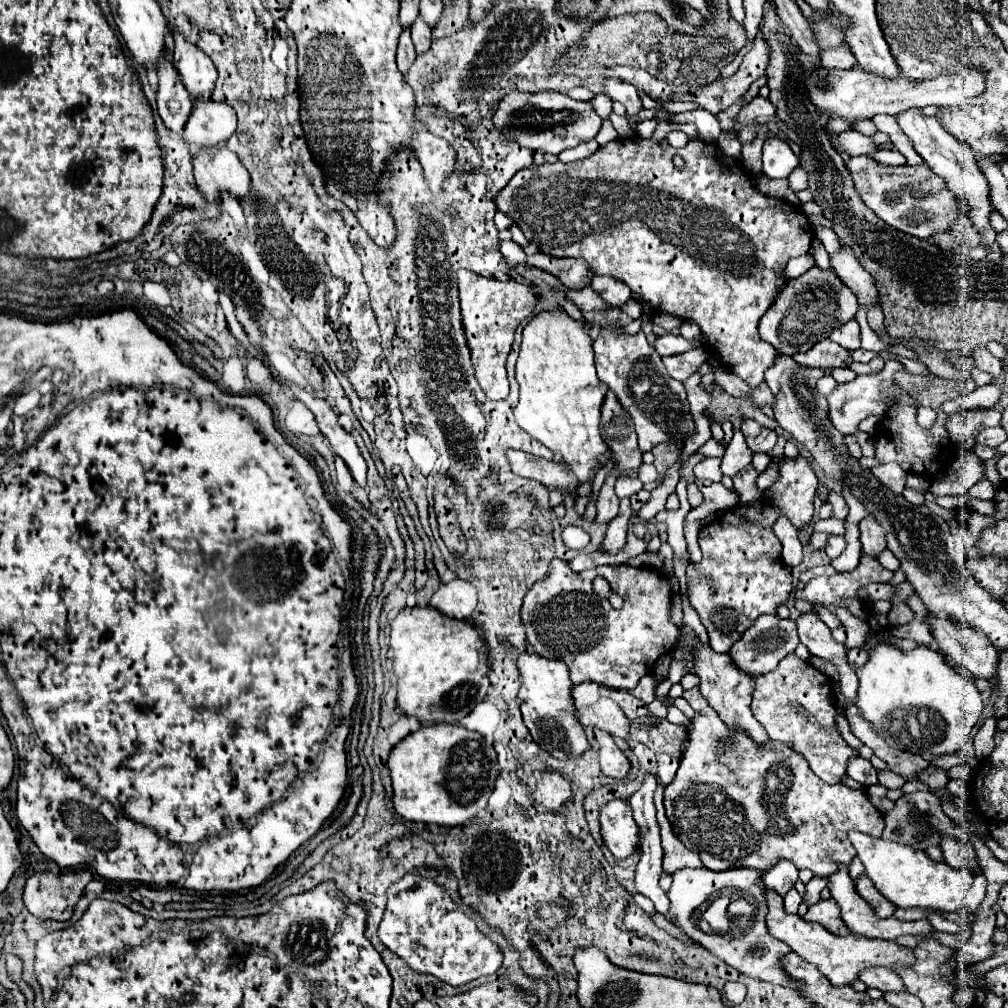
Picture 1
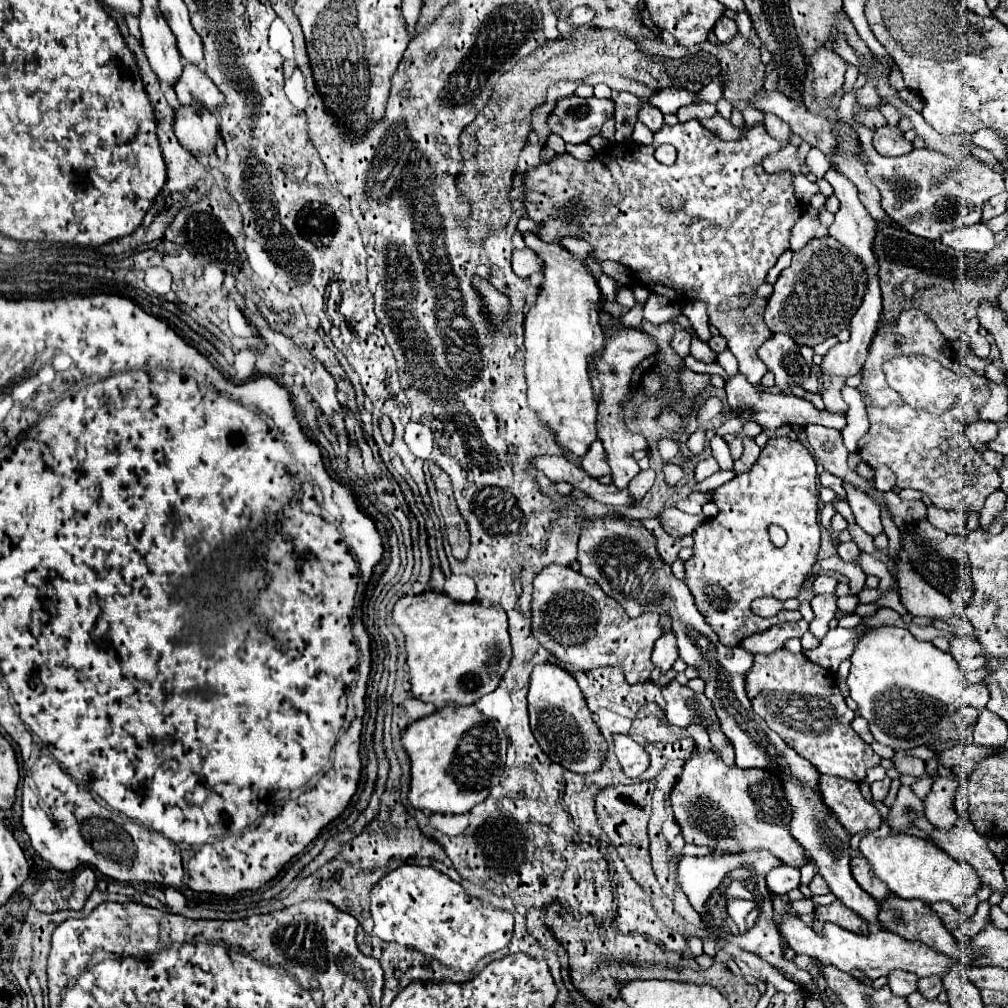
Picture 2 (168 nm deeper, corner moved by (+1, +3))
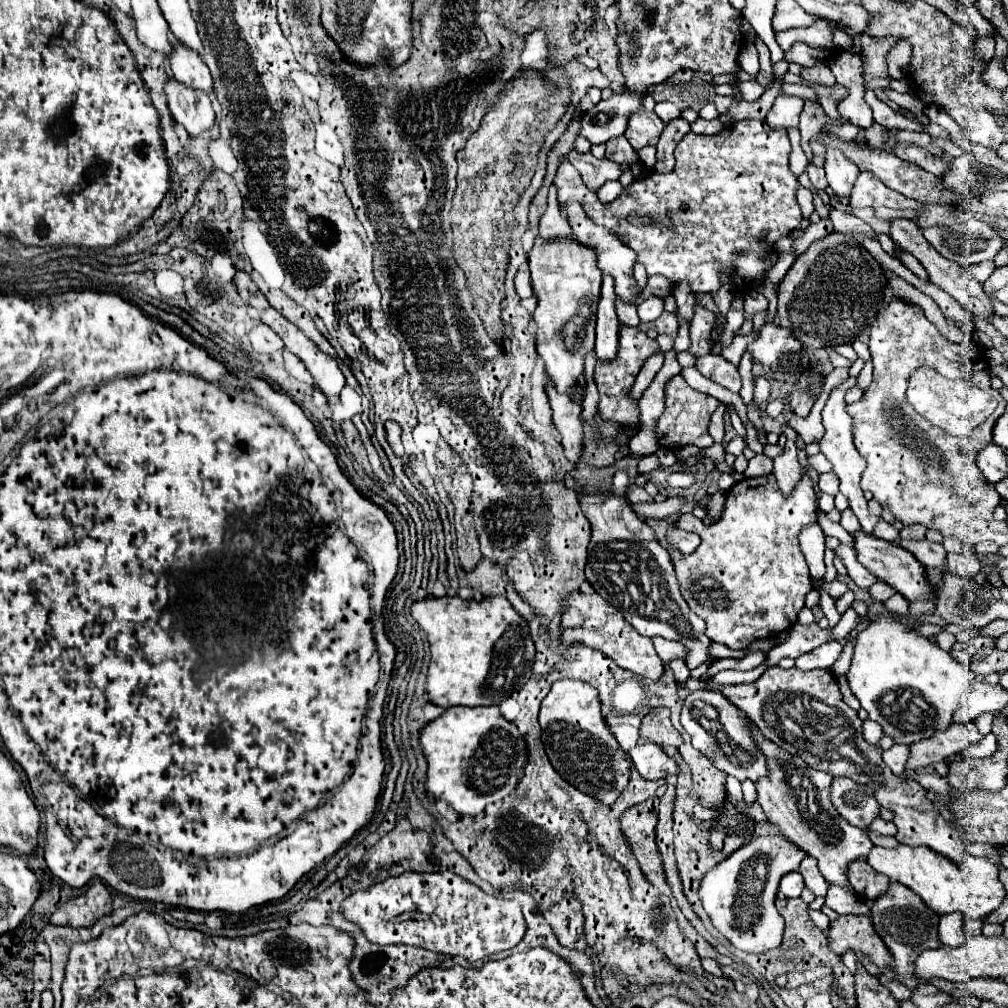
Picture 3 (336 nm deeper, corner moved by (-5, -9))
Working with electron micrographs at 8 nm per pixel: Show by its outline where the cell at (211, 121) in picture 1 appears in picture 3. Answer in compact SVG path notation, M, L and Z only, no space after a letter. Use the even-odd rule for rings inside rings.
M177 44L169 62L171 62L173 78L177 82L181 82L193 90L213 92L213 78L209 74L209 68L197 54L193 54L191 50L185 50L185 46Z

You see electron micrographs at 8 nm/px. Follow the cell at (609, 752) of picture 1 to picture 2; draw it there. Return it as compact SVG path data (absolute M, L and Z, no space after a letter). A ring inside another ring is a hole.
M613 736L615 738L615 754L619 758L619 764L623 766L623 772L631 778L641 776L649 768L649 754L641 744L637 744L631 736Z

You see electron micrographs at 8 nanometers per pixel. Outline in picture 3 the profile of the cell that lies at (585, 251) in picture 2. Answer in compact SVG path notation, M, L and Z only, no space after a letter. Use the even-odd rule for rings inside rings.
M551 186L549 190L549 206L545 210L545 214L539 220L539 236L545 240L553 240L553 238L573 238L573 230L561 210L559 210L559 202L557 202L557 194L555 194L555 186Z

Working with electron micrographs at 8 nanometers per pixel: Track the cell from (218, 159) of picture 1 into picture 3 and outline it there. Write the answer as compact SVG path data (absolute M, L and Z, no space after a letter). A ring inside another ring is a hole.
M167 80L167 102L171 116L177 124L181 124L189 136L201 136L215 126L215 110L207 94L199 90L189 90L179 82Z

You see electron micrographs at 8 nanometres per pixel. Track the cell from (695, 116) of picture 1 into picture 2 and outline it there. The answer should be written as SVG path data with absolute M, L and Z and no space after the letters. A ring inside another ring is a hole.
M639 121L633 130L632 140L637 144L652 145L653 133L647 130L647 127Z

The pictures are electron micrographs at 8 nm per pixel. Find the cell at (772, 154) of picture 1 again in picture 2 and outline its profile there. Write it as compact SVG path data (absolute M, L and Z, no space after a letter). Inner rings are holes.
M765 114L763 126L765 126L765 130L767 130L767 134L769 134L771 138L779 138L783 144L789 142L791 128L789 128L781 118L775 118L775 114Z

